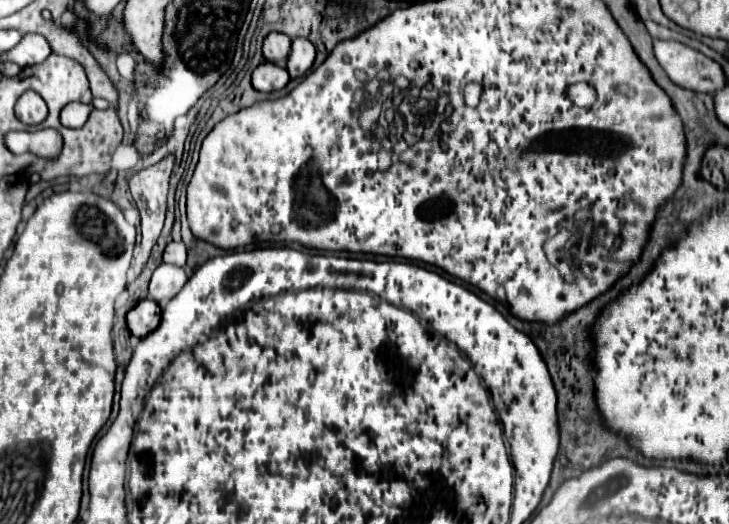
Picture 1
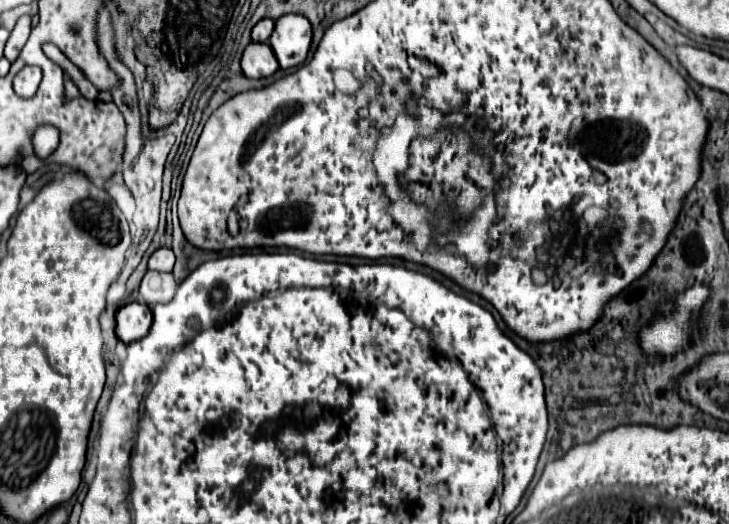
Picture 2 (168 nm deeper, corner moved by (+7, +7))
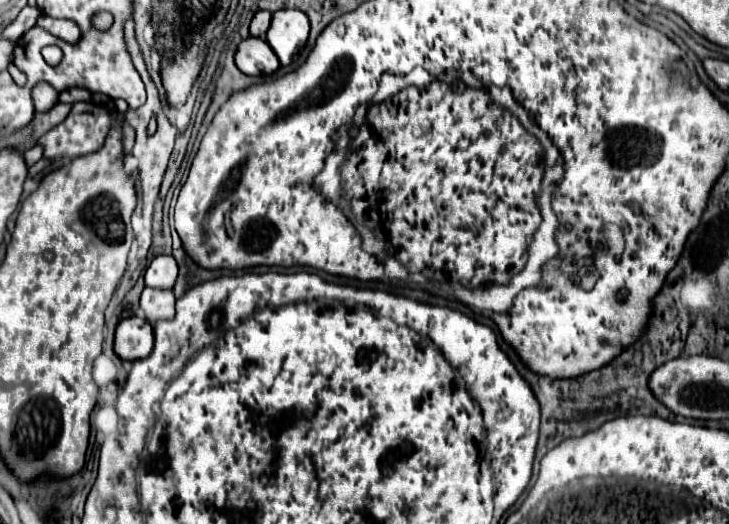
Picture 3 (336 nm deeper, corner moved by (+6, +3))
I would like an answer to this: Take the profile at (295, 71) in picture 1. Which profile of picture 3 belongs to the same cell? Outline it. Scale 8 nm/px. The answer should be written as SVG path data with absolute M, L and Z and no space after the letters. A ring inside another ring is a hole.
M278 10L272 16L268 44L282 66L290 66L302 54L308 42L310 22L300 10Z

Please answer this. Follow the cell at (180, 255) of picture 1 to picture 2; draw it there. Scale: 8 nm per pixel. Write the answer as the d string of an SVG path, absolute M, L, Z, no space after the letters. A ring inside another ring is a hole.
M159 248L151 254L149 258L149 270L159 270L159 272L171 272L175 264L175 254L171 248Z

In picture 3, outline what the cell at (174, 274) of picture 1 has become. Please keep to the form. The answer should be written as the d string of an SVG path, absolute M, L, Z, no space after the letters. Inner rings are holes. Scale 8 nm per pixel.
M144 288L140 296L140 308L144 318L154 324L158 320L174 318L174 292L172 290L154 290Z

